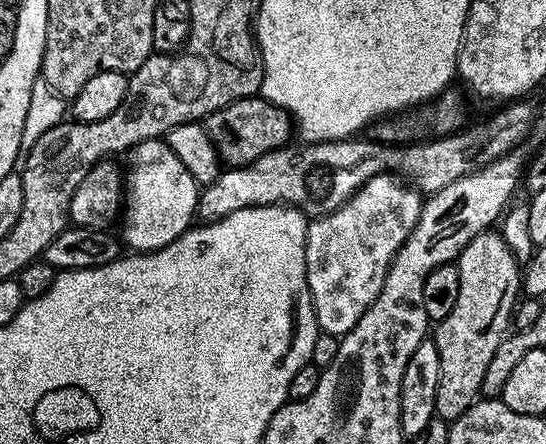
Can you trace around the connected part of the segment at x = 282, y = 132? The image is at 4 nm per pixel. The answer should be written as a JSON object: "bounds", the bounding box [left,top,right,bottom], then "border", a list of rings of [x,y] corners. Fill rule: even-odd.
{"bounds":[205,95,293,167],"border":[[[261,95],[237,99],[205,118],[207,138],[215,144],[220,162],[227,167],[251,165],[258,157],[274,149],[282,149],[293,135],[293,121],[284,109],[264,100]]]}

